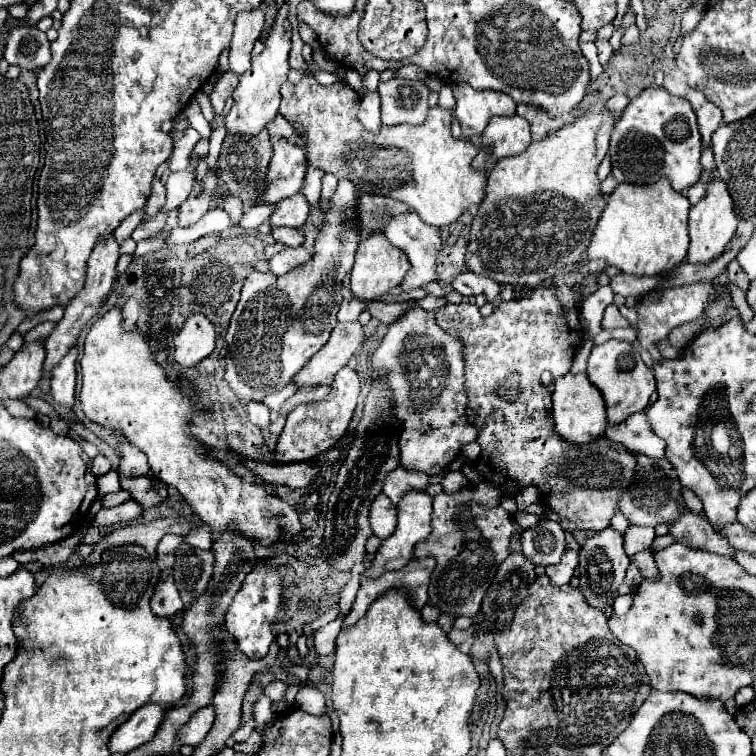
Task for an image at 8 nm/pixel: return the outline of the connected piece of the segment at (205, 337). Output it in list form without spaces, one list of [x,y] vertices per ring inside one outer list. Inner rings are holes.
[[[201,313],[191,315],[185,321],[183,329],[173,339],[175,361],[183,367],[197,365],[215,349],[215,339],[217,339],[217,333],[213,323]]]

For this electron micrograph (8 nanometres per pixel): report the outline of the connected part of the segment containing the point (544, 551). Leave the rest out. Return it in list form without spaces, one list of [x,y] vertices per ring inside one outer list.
[[[541,521],[531,529],[521,533],[523,555],[535,565],[553,565],[559,563],[565,551],[565,531],[555,521]]]

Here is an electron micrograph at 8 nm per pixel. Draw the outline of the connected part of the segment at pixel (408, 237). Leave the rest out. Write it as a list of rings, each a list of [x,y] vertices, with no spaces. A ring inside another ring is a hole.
[[[409,211],[409,213],[403,213],[403,215],[397,215],[397,217],[391,217],[385,225],[385,237],[395,245],[399,247],[401,251],[405,251],[405,255],[409,257],[409,263],[411,263],[411,269],[409,273],[405,275],[405,279],[401,281],[401,291],[411,291],[415,287],[421,287],[421,285],[427,285],[431,281],[437,281],[437,257],[439,257],[439,249],[443,247],[441,245],[441,229],[439,227],[431,227],[427,223],[421,221],[421,217],[415,213],[415,211]]]

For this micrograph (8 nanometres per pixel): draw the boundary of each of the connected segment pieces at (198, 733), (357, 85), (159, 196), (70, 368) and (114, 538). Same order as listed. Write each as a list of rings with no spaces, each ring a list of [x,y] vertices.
[[[203,707],[203,711],[197,711],[195,715],[191,715],[189,723],[179,729],[179,735],[177,735],[179,743],[197,747],[207,737],[207,733],[211,731],[213,721],[215,721],[215,709]]]
[[[347,69],[345,77],[347,77],[347,85],[353,87],[359,95],[363,95],[363,75],[359,71],[355,71],[355,69]]]
[[[155,179],[153,181],[153,191],[151,191],[151,195],[147,199],[147,205],[145,205],[145,217],[155,215],[163,203],[165,203],[165,187],[159,179]]]
[[[73,347],[67,357],[61,359],[61,363],[51,371],[51,395],[55,403],[63,407],[73,407],[75,397],[75,361],[77,361],[77,349]]]
[[[179,515],[179,517],[159,517],[151,523],[131,523],[123,529],[113,531],[109,537],[103,537],[95,545],[93,553],[89,555],[89,563],[97,563],[101,559],[101,553],[107,547],[123,545],[123,543],[137,543],[137,545],[145,547],[151,557],[155,557],[155,547],[163,539],[163,535],[175,533],[175,535],[185,537],[191,529],[193,529],[193,525],[183,515]]]

